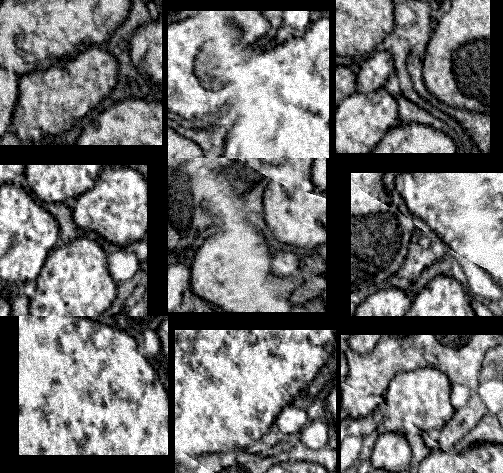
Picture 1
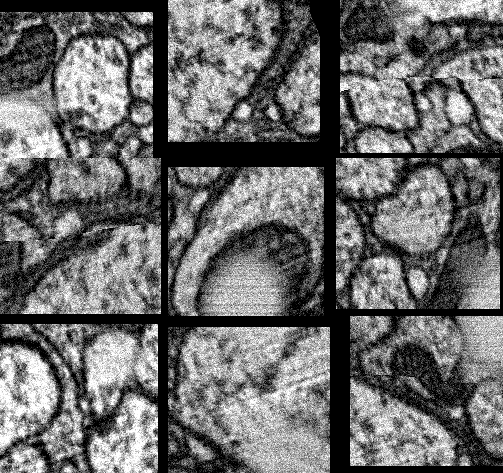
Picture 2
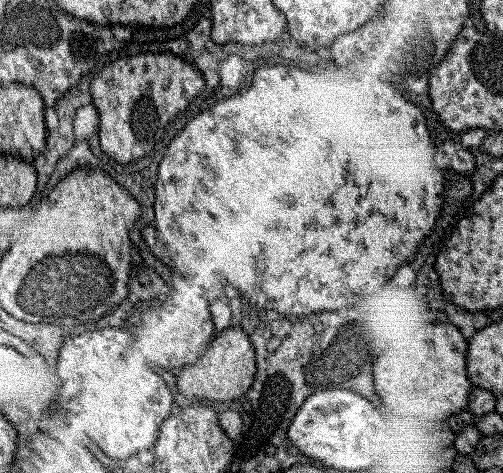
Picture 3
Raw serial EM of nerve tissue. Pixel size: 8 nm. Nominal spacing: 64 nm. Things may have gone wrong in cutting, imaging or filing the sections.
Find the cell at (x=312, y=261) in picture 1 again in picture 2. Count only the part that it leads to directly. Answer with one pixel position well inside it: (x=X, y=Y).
(x=105, y=150)

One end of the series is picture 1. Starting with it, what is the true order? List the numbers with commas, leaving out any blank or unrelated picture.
1, 2, 3

